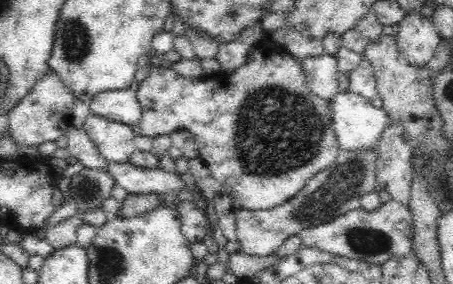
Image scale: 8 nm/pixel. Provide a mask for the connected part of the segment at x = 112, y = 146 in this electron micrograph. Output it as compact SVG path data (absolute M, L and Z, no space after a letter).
M90 114L83 125L98 151L110 162L126 164L137 149L132 126Z

